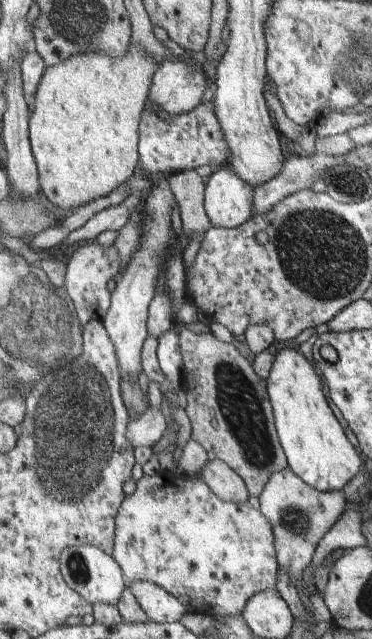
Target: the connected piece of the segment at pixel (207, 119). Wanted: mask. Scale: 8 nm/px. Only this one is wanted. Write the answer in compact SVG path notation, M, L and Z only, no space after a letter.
M201 104L193 112L172 116L170 124L152 109L146 109L141 119L141 143L139 145L140 169L137 176L159 176L166 173L194 170L200 165L219 165L229 155L229 147L224 137L219 119L215 114L215 104Z

